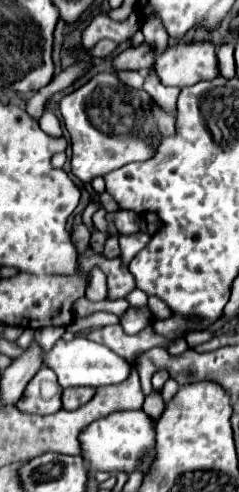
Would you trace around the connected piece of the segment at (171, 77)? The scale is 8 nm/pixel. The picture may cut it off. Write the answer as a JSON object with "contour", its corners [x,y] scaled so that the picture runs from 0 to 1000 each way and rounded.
{"contour":[[[879,85],[837,89],[728,89],[686,110],[653,114],[636,142],[695,175],[803,175],[845,163],[912,154],[904,93]]]}

